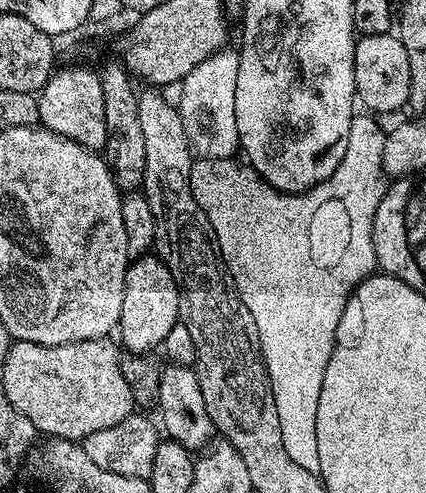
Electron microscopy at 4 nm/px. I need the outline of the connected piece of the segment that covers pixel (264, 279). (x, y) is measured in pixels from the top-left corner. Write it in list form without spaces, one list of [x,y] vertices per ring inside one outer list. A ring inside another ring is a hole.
[[[354,113],[339,168],[319,185],[299,194],[275,189],[261,179],[253,166],[237,162],[236,157],[197,158],[189,167],[193,194],[211,220],[221,258],[259,332],[261,355],[275,396],[275,412],[279,412],[283,449],[295,464],[316,475],[319,475],[319,440],[315,436],[315,416],[319,416],[323,372],[327,360],[331,360],[339,320],[353,289],[378,269],[373,225],[383,197],[383,144],[387,130],[376,121],[380,122],[372,113]]]

